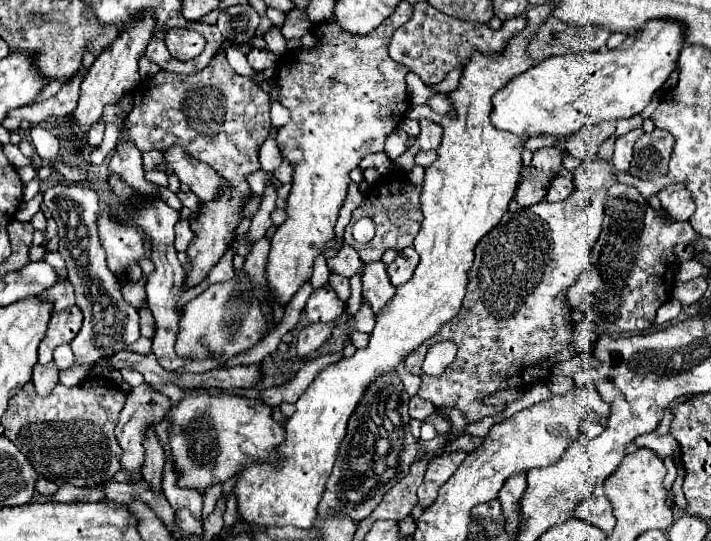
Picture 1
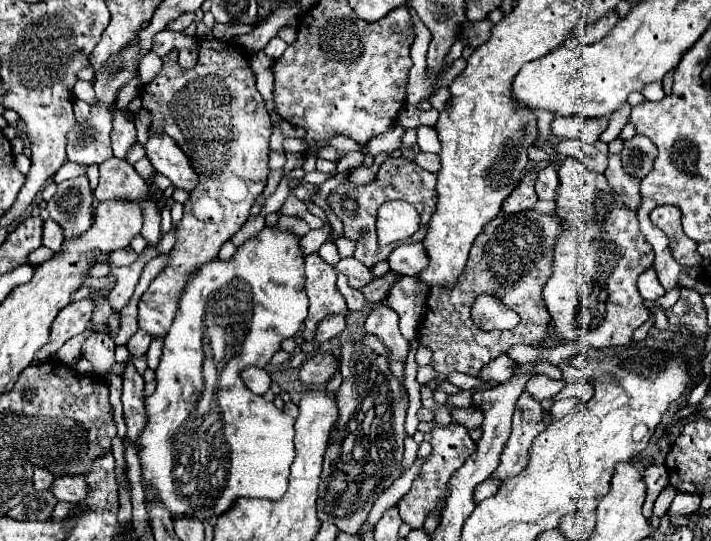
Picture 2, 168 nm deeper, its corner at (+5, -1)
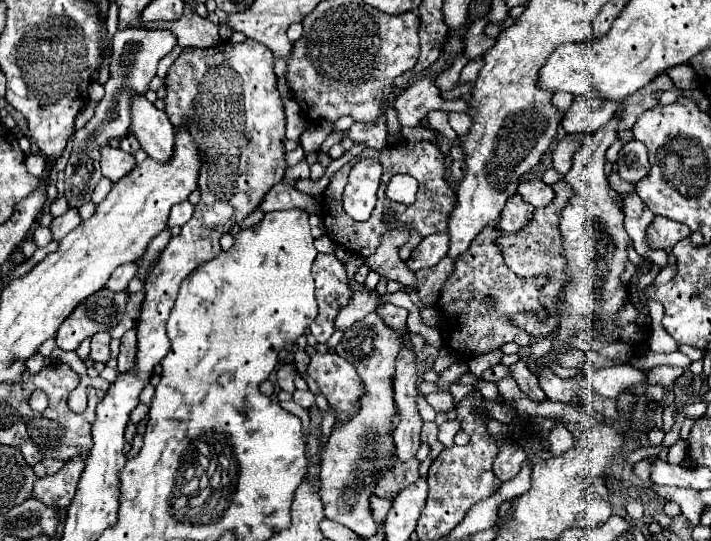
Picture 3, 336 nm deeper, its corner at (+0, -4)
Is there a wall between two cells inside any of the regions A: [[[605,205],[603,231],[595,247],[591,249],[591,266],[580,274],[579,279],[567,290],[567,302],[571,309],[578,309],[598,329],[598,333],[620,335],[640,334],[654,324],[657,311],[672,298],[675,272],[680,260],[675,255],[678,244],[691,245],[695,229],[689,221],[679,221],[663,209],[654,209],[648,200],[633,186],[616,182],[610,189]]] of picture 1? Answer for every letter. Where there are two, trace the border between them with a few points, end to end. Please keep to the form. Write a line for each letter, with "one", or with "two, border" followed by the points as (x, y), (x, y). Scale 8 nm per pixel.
A: one

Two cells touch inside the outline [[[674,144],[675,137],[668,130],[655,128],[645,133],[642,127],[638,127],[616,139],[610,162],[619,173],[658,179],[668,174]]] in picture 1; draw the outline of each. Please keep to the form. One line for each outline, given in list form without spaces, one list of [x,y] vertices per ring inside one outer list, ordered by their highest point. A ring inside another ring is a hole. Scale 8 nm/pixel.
[[[638,127],[616,139],[614,153],[610,162],[615,165],[617,172],[628,172],[630,163],[632,163],[635,142],[638,142],[644,133],[645,130]]]
[[[661,128],[644,133],[635,142],[629,174],[642,179],[658,179],[667,176],[675,137]]]

